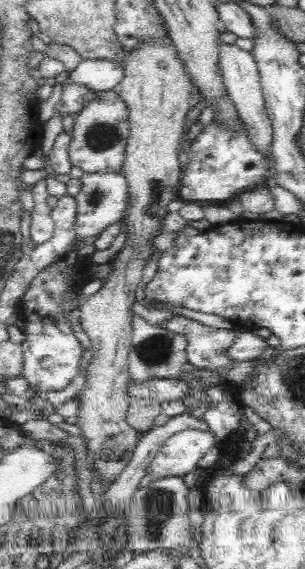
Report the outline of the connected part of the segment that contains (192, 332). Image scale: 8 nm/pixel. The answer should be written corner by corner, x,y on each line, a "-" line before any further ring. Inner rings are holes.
182,315
171,318
162,327
186,338
188,363
191,365
218,372
220,377
231,368
232,363
224,355
235,340
234,328
216,329

